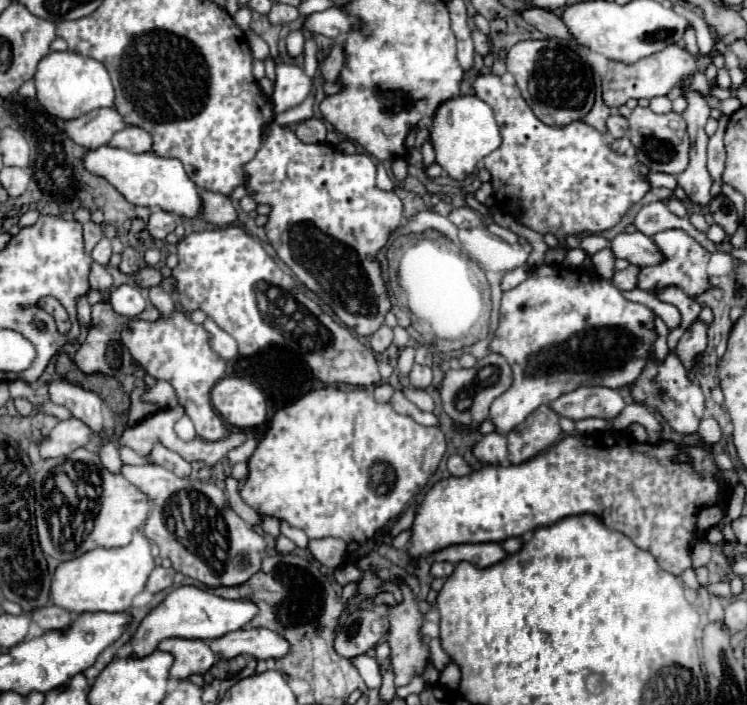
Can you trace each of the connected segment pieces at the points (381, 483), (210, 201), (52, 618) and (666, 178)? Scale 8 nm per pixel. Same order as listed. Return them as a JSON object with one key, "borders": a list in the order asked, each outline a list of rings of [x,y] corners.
{"borders":[[[[332,386],[308,392],[290,406],[280,408],[258,448],[248,460],[250,474],[240,492],[242,500],[258,514],[286,520],[306,532],[308,538],[342,538],[364,542],[376,530],[396,520],[410,500],[428,484],[446,452],[440,428],[416,424],[398,414],[390,404],[374,400],[372,390],[338,390]]],[[[202,190],[200,198],[202,198],[202,214],[200,216],[206,222],[212,222],[216,226],[228,226],[236,220],[236,210],[228,196],[214,194],[210,190]]],[[[48,604],[48,606],[44,606],[42,610],[34,610],[34,612],[30,614],[30,618],[32,618],[44,632],[50,632],[50,630],[62,632],[62,630],[70,628],[70,624],[72,624],[72,614],[66,612],[66,610],[62,610],[62,608],[58,608],[58,606],[54,606],[54,604]]],[[[650,172],[650,174],[646,176],[646,180],[648,180],[648,184],[652,184],[652,186],[664,186],[664,188],[670,188],[670,190],[676,188],[674,176],[670,176],[670,174],[656,174],[656,172]]]]}

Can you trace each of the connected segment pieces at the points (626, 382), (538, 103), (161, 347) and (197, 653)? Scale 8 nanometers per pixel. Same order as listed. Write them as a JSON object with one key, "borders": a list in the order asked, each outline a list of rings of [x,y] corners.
{"borders":[[[[546,264],[534,268],[528,280],[502,294],[500,324],[490,344],[490,350],[502,354],[514,372],[510,390],[498,396],[490,408],[490,420],[496,424],[496,432],[506,436],[538,406],[550,404],[554,398],[580,386],[604,386],[614,390],[632,386],[650,362],[650,352],[656,338],[658,334],[654,326],[654,312],[642,304],[626,300],[612,282],[588,274],[578,274],[570,268],[556,270],[556,266]]],[[[524,40],[510,48],[506,56],[508,72],[516,78],[522,98],[534,114],[548,126],[566,126],[584,116],[594,106],[594,82],[590,66],[562,40]]],[[[154,286],[150,288],[150,300],[160,310],[160,320],[126,322],[122,328],[122,344],[152,378],[166,380],[172,384],[180,406],[186,410],[186,416],[190,416],[190,420],[196,426],[198,438],[208,438],[208,442],[222,440],[227,434],[227,429],[223,419],[214,412],[210,404],[210,390],[224,376],[226,362],[210,350],[210,336],[206,334],[206,330],[200,324],[194,324],[186,314],[176,312],[170,294],[164,292],[160,286]]],[[[168,638],[158,644],[158,650],[174,656],[174,664],[170,668],[172,680],[186,680],[192,674],[206,674],[216,664],[216,656],[204,640]]]]}

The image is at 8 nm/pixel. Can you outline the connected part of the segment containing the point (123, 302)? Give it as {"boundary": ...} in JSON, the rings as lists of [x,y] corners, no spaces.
{"boundary":[[[120,286],[114,288],[108,302],[112,304],[112,308],[128,318],[136,318],[138,314],[142,314],[146,310],[146,300],[140,294],[140,290],[136,286]]]}

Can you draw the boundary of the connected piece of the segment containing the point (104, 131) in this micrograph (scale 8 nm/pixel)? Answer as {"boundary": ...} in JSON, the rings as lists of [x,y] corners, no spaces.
{"boundary":[[[98,108],[84,116],[68,120],[64,124],[64,130],[68,138],[74,140],[78,146],[92,150],[108,144],[114,132],[122,130],[122,126],[126,124],[122,122],[122,116],[114,108]]]}

